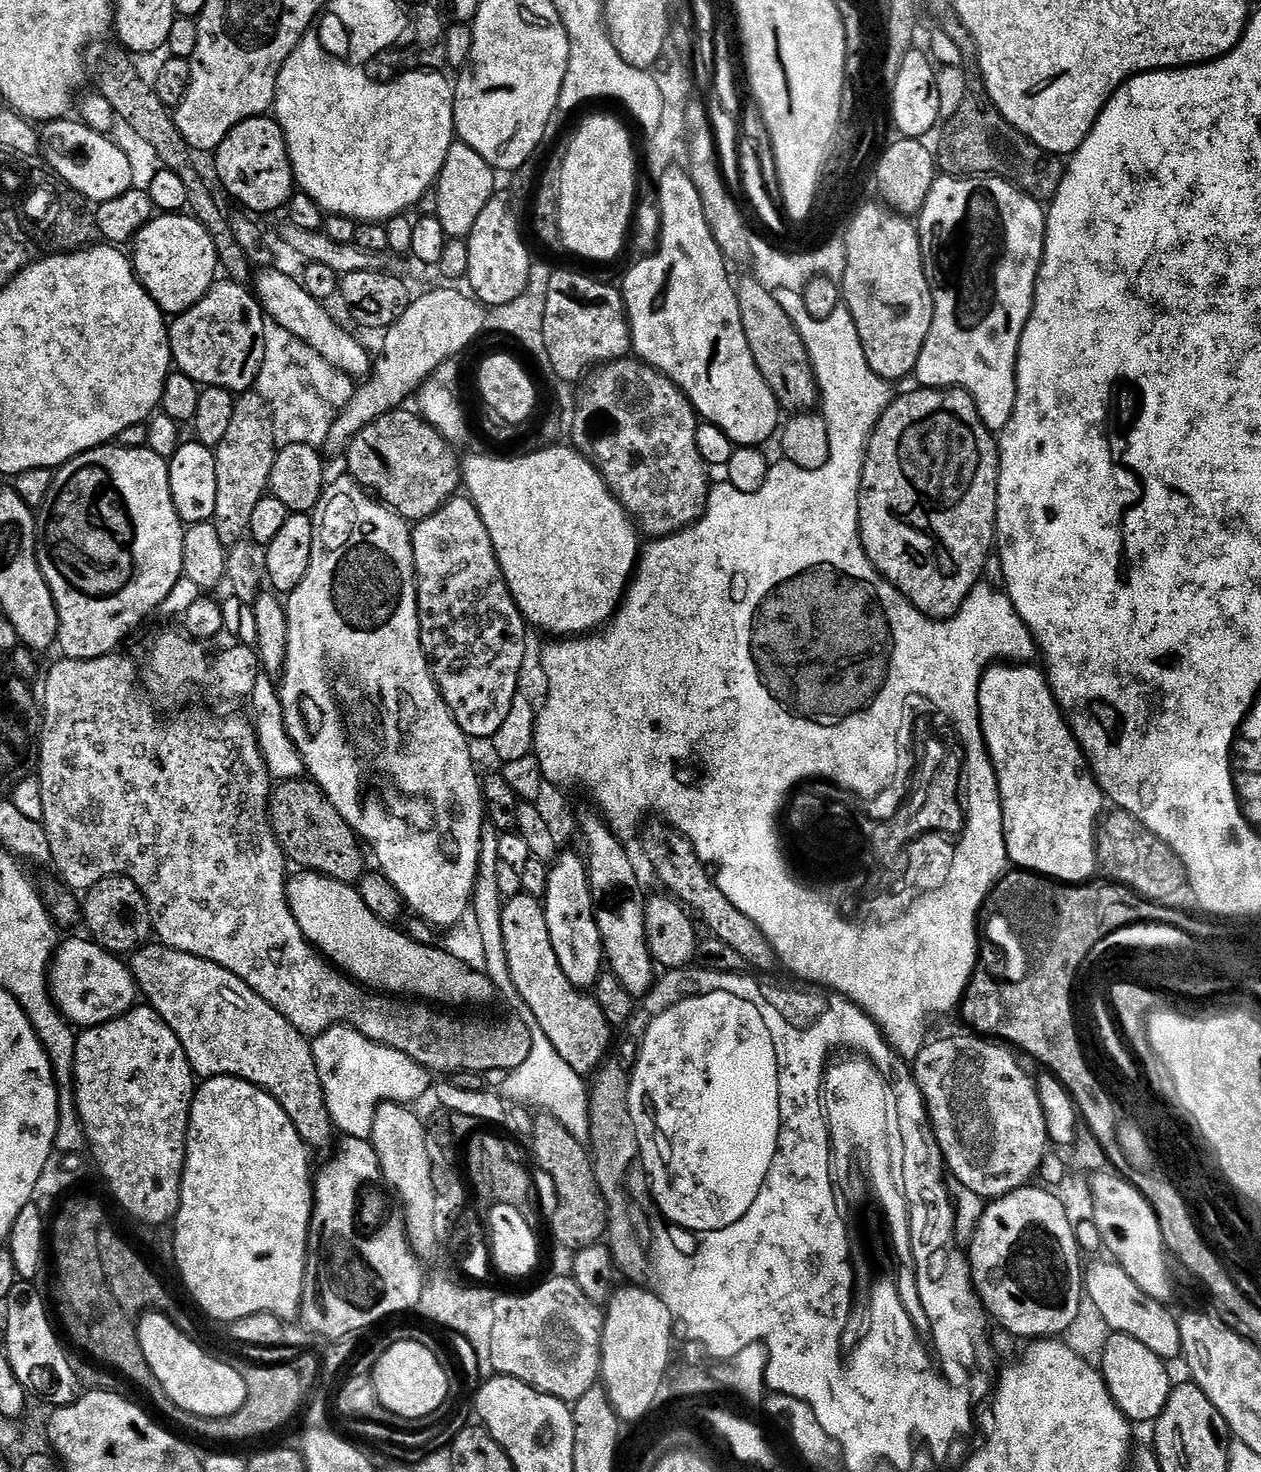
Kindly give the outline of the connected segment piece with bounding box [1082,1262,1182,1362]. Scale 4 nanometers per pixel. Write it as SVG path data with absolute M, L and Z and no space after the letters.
M1107 1262L1108 1264L1092 1264L1087 1265L1086 1271L1082 1276L1082 1288L1092 1299L1095 1315L1101 1316L1102 1319L1109 1325L1113 1333L1129 1336L1138 1342L1142 1342L1142 1346L1146 1346L1146 1350L1150 1350L1155 1356L1165 1362L1172 1362L1172 1359L1179 1357L1182 1353L1182 1334L1180 1333L1179 1319L1163 1303L1148 1297L1142 1290L1135 1285L1134 1281L1126 1270L1120 1268L1120 1265L1115 1262Z

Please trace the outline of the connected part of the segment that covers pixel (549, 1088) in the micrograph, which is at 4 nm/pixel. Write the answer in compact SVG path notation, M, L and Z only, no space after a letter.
M531 1025L529 1027L531 1034L530 1053L526 1056L526 1061L522 1065L514 1068L507 1073L498 1088L499 1095L508 1102L514 1101L520 1104L534 1104L536 1109L543 1113L548 1113L557 1120L571 1136L578 1141L585 1141L589 1136L589 1098L585 1077L577 1074L566 1062L562 1056L550 1045L550 1040L546 1034L542 1033L540 1027Z

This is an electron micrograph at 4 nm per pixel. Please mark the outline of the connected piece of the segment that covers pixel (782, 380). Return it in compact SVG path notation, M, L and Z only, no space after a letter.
M747 275L740 280L737 279L734 287L743 333L746 335L746 342L750 347L750 354L754 357L755 365L758 366L759 373L765 378L777 405L783 411L809 411L817 405L818 389L804 340L795 324L782 310L777 295L756 277Z

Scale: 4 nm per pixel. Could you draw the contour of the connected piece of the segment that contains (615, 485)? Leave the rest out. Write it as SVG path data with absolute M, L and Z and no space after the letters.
M636 358L614 360L607 364L599 365L599 367L583 381L583 384L584 393L580 392L576 401L574 426L570 435L571 447L585 456L600 472L600 475L604 477L604 481L608 484L609 490L615 494L618 503L626 509L629 516L632 517L637 529L639 529L645 537L663 538L665 536L672 536L676 532L681 532L684 528L695 524L703 513L704 501L707 499L710 491L710 483L708 484L708 473L710 472L704 460L699 456L697 446L695 446L698 417L692 403L685 398L684 393L677 388L676 383L666 379L661 372L656 371L656 369L649 366L649 364L645 364Z

